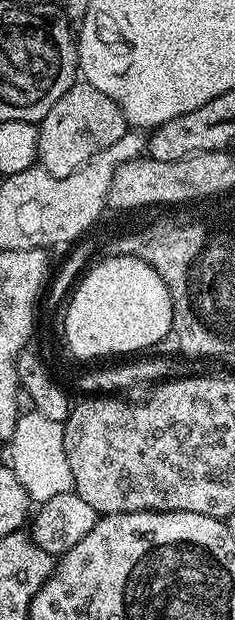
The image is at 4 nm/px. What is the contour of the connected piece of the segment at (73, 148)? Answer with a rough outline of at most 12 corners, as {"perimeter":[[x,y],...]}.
{"perimeter":[[83,81],[38,126],[54,177],[86,165],[126,130],[122,109]]}

